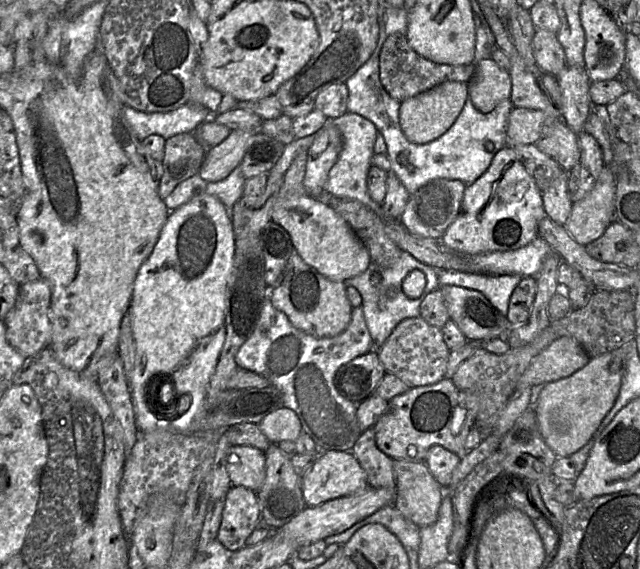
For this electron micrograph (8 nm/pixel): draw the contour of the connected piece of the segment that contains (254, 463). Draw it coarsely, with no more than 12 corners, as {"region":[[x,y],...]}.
{"region":[[231,445],[226,469],[233,486],[257,492],[265,452]]}

